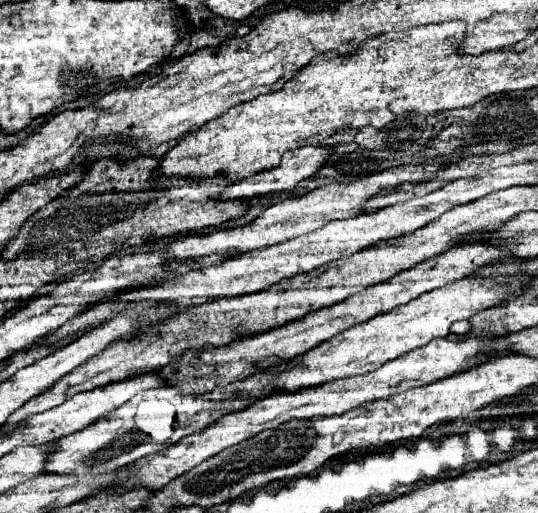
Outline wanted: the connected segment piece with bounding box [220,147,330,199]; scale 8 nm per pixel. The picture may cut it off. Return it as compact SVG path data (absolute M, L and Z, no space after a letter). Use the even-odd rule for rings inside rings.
M300 147L283 155L280 164L224 189L220 199L260 199L270 193L288 191L306 177L312 177L330 155L324 147Z

